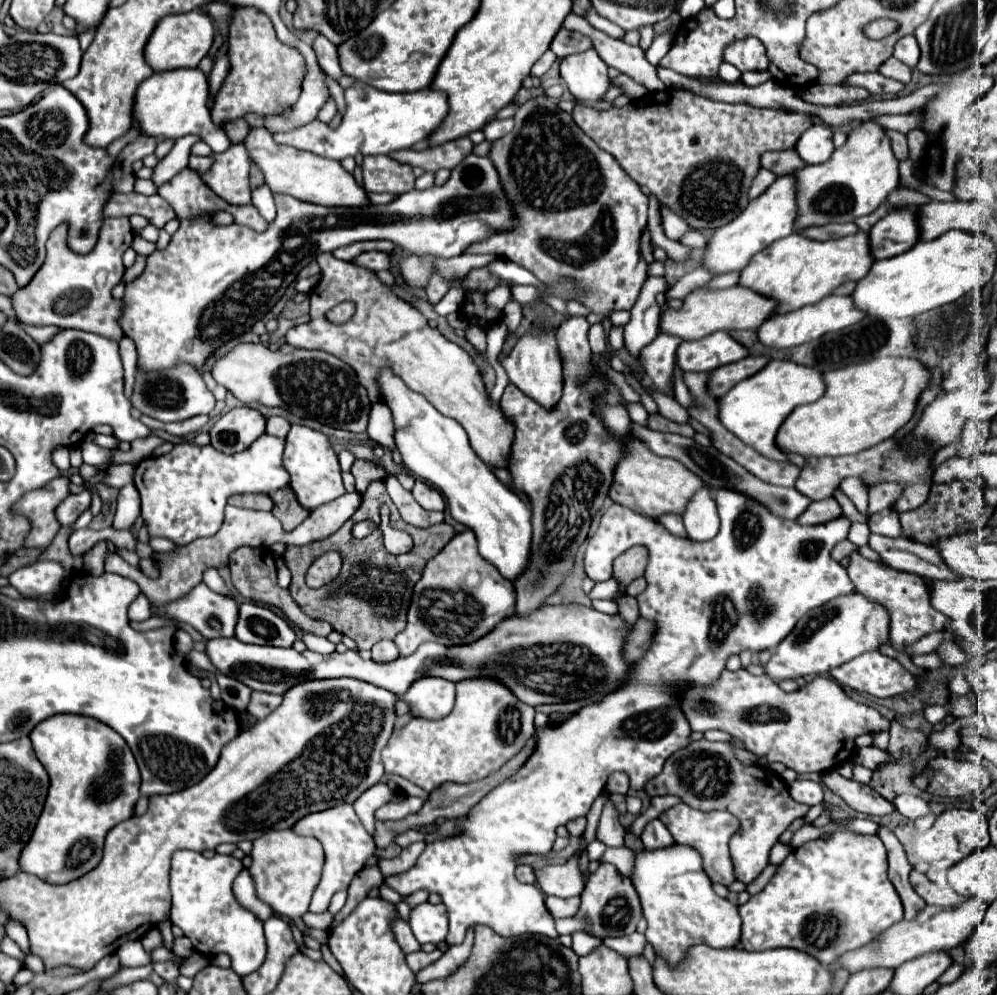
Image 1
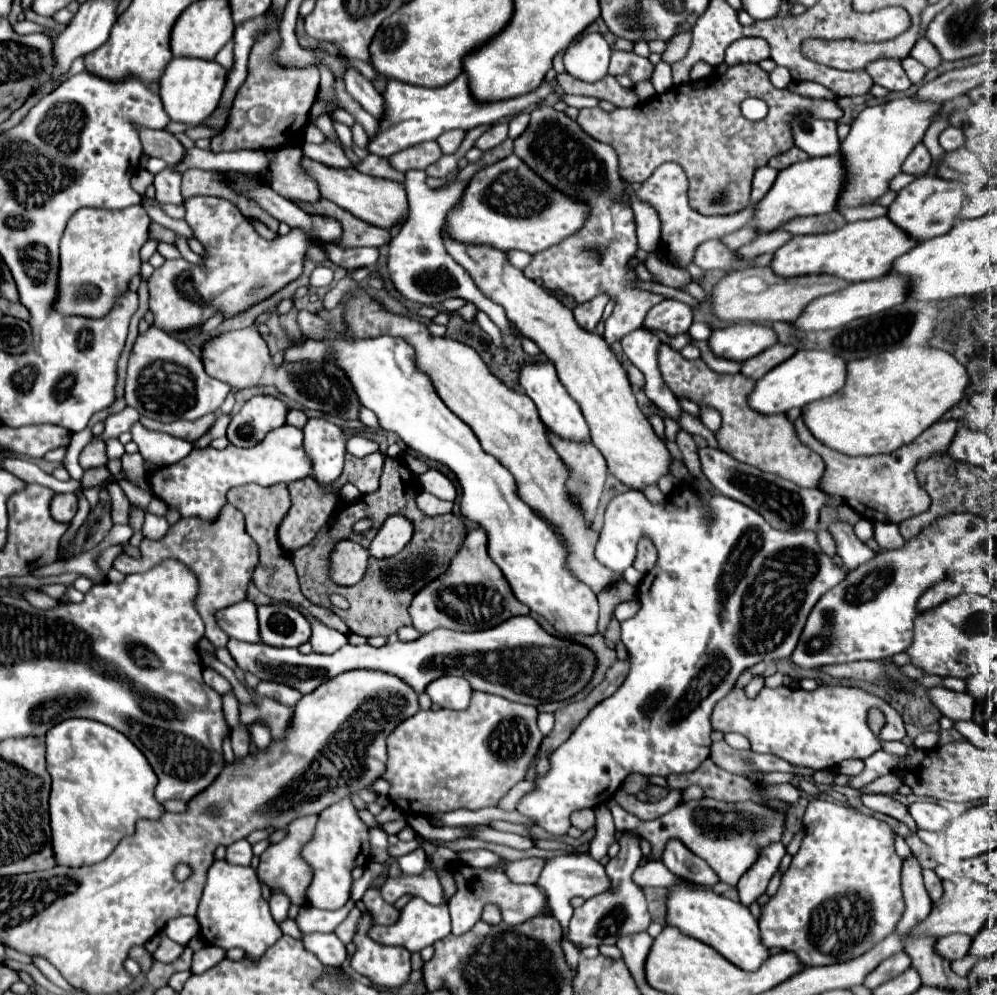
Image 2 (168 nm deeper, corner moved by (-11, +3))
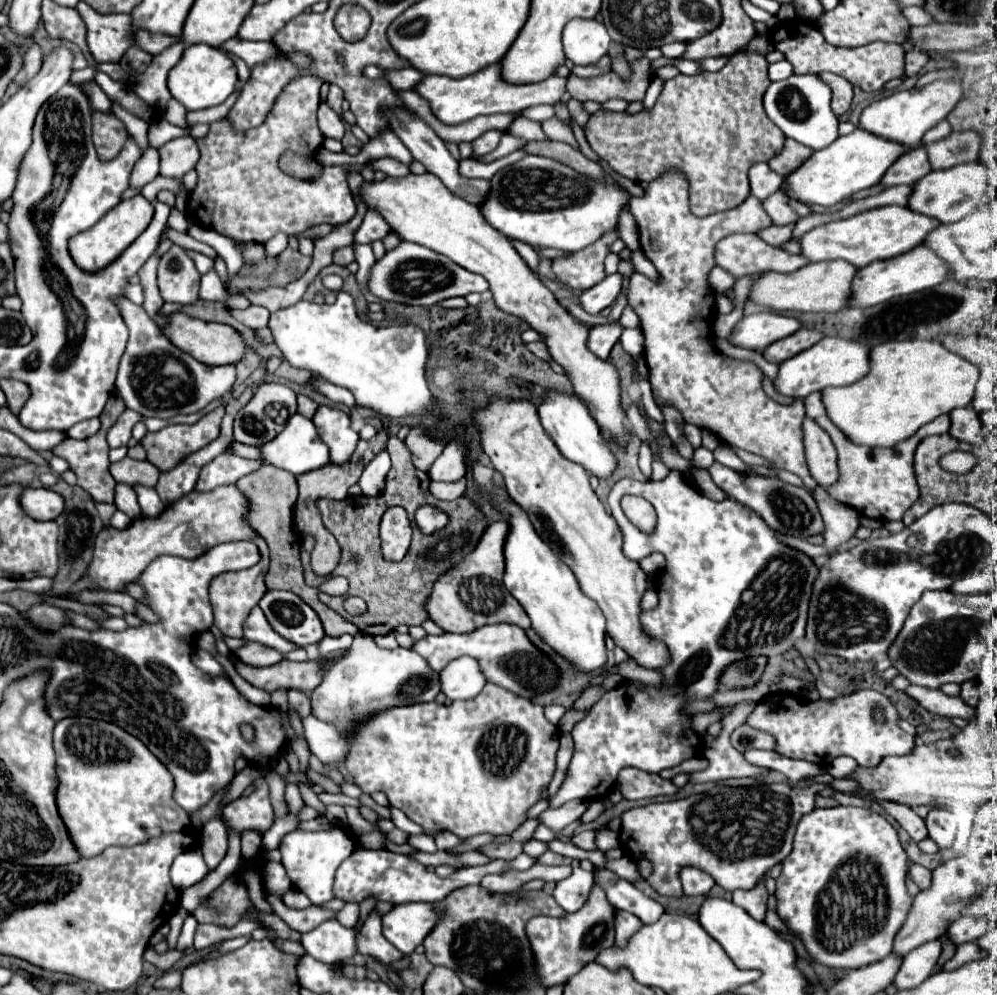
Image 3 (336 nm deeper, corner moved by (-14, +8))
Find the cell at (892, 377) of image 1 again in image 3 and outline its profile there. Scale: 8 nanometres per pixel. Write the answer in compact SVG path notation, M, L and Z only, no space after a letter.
M888 341L872 348L870 373L864 379L848 387L826 387L822 391L822 401L828 417L850 437L850 441L868 447L892 447L912 437L922 425L934 421L942 413L950 413L956 407L966 407L974 397L974 385L978 379L980 369L976 365L948 351L936 341Z

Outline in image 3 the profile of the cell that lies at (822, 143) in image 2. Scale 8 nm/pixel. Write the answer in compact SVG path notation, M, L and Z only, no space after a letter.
M792 75L784 81L772 83L764 97L766 115L782 129L782 133L798 143L818 151L828 147L838 137L838 119L830 109L830 87L820 79L820 75Z

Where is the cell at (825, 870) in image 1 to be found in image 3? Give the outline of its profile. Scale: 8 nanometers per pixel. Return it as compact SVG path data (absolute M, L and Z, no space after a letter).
M842 805L814 809L800 819L794 835L794 849L782 861L782 873L776 879L778 917L788 929L798 933L814 961L846 971L870 965L892 953L892 941L912 907L912 897L906 891L906 871L908 859L898 841L898 833L882 815L864 807Z

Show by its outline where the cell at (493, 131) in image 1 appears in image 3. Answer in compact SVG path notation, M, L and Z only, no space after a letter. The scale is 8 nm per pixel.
M525 117L515 119L510 125L508 133L512 133L515 137L526 139L526 141L544 141L544 139L540 139L544 135L540 123L530 121Z

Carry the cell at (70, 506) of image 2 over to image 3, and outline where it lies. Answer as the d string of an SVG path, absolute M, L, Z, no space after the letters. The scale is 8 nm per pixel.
M26 487L22 491L20 499L22 499L22 511L28 517L34 517L36 521L56 519L64 509L62 497L58 497L58 493L46 489L46 487L40 487L40 489Z

